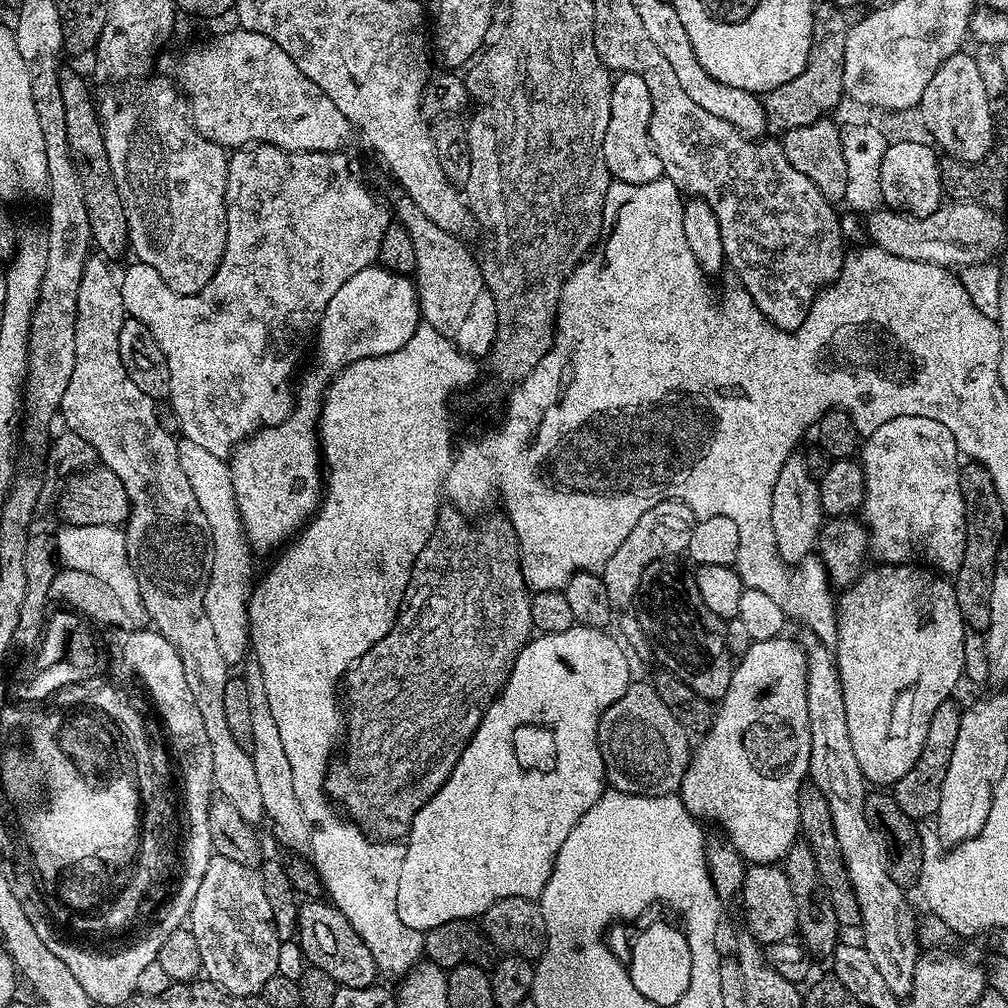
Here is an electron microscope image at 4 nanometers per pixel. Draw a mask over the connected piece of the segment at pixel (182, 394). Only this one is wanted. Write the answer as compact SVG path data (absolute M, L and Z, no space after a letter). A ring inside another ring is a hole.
M262 143L235 149L228 158L228 241L222 262L207 286L195 296L183 296L166 286L162 274L158 274L154 266L139 262L132 262L125 270L124 276L119 277L125 313L138 318L138 322L142 322L142 326L146 326L150 334L154 334L162 354L166 354L166 366L170 370L170 394L166 400L167 403L172 403L172 412L180 423L179 435L198 446L203 446L210 454L221 458L231 457L232 449L243 440L247 440L261 426L281 424L288 418L294 407L294 388L288 383L291 382L292 375L293 380L297 375L296 363L303 358L304 347L307 344L309 347L316 329L319 328L326 306L330 306L330 298L334 298L334 293L348 279L354 278L358 270L373 267L377 263L382 234L386 234L390 223L390 212L380 205L379 198L364 185L363 178L352 169L352 164L346 157L344 152L283 152L280 148Z

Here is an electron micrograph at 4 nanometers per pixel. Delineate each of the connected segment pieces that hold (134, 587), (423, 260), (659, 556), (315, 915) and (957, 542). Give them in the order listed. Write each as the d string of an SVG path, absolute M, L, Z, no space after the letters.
M69 524L61 529L61 532L55 533L54 536L54 548L58 556L60 552L59 563L65 568L86 570L86 574L94 574L94 578L102 578L102 582L106 582L106 586L110 586L110 590L114 590L114 594L120 596L122 606L133 621L147 621L148 611L138 590L138 578L134 574L132 563L128 560L123 531L119 527L78 526L77 524Z
M398 196L394 216L414 242L414 283L416 295L420 297L423 323L434 326L434 330L456 328L456 324L460 324L460 320L468 316L468 308L473 308L478 302L478 293L485 291L481 261L472 257L471 250L463 244L465 241L461 237L451 236L446 230L442 230L442 226L436 226L422 210L418 210L409 196Z
M663 500L658 506L650 506L650 510L638 518L634 530L626 534L626 542L610 554L610 562L606 562L602 569L606 594L610 594L613 606L631 605L635 601L642 574L650 562L683 557L690 546L692 528L696 523L696 515L680 500Z
M308 898L308 900L299 905L297 910L297 933L300 949L304 952L304 959L311 967L328 969L330 978L334 978L337 985L342 988L371 988L377 983L378 969L374 962L374 954L370 954L370 946L366 946L366 942L362 942L362 938L358 934L358 930L354 930L354 926L350 926L350 922L346 918L346 914L342 914L336 909L336 905L331 902L316 900L320 898Z
M890 418L886 426L878 426L878 430L863 441L858 456L866 478L862 520L868 529L871 555L876 555L877 561L885 564L923 562L940 574L959 572L966 550L966 518L960 489L962 464L956 461L956 456L954 434L950 434L942 422L934 422L934 418Z

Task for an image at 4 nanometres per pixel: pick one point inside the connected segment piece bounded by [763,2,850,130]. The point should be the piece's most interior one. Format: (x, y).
(816, 92)

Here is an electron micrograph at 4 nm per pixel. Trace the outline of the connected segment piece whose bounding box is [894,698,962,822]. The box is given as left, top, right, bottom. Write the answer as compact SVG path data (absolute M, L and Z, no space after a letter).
M949 698L934 710L930 718L930 726L926 730L926 742L922 746L922 754L918 762L894 786L894 795L898 806L914 821L935 817L938 802L942 798L942 782L946 778L946 766L950 766L950 754L954 754L954 742L958 739L958 726L962 726L962 708Z

